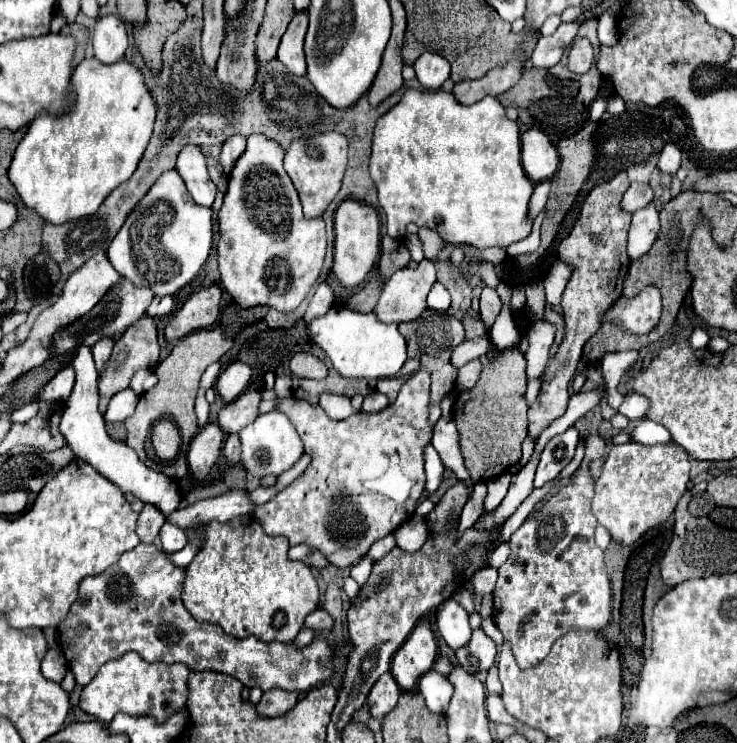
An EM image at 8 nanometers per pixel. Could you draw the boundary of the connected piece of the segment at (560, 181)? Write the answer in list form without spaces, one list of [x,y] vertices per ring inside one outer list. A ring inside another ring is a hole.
[[[588,121],[588,123],[584,125],[584,129],[580,129],[580,133],[576,133],[576,135],[572,135],[572,137],[566,137],[566,139],[562,139],[562,141],[558,143],[560,167],[558,167],[556,175],[552,177],[552,191],[550,191],[550,199],[548,199],[548,203],[546,203],[546,209],[548,209],[548,211],[546,211],[544,223],[542,223],[542,245],[538,247],[538,253],[528,253],[528,255],[516,257],[516,261],[520,263],[520,267],[526,269],[528,265],[532,265],[538,257],[544,255],[544,251],[546,251],[546,249],[550,247],[550,243],[556,239],[556,233],[558,233],[558,229],[560,229],[560,223],[564,221],[566,213],[568,213],[570,207],[574,205],[574,201],[576,201],[580,189],[584,187],[584,183],[586,183],[586,179],[588,179],[588,175],[590,175],[590,171],[592,171],[592,165],[594,165],[594,161],[596,161],[598,151],[596,151],[596,145],[594,145],[594,141],[592,141],[592,135],[594,135],[596,127],[598,127],[598,123]]]

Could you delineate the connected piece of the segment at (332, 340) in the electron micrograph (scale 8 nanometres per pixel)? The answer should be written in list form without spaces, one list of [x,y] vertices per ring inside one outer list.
[[[332,307],[328,313],[308,323],[308,335],[324,353],[328,353],[334,369],[346,379],[394,377],[408,359],[406,341],[400,335],[398,325],[382,323],[374,313],[354,313],[344,307]]]

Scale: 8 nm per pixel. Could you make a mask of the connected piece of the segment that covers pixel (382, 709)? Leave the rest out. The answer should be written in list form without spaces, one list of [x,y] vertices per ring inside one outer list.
[[[384,673],[372,687],[370,695],[368,695],[368,709],[370,709],[370,715],[376,717],[376,719],[382,719],[384,715],[388,715],[398,699],[402,695],[402,689],[400,685],[396,683],[396,679],[390,675],[390,673]]]

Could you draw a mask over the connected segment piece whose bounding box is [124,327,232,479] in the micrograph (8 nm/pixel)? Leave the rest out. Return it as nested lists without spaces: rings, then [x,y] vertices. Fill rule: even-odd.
[[[212,327],[212,329],[200,329],[194,331],[190,335],[186,335],[184,339],[180,339],[180,343],[170,351],[170,355],[156,367],[156,377],[158,383],[146,391],[140,397],[140,403],[134,411],[132,417],[128,417],[124,423],[128,425],[128,437],[126,443],[138,453],[138,457],[142,459],[142,463],[154,471],[160,471],[172,479],[182,479],[188,473],[188,445],[194,439],[194,435],[198,433],[198,421],[196,421],[196,413],[194,413],[194,399],[196,399],[196,391],[198,391],[198,383],[200,377],[204,373],[204,369],[218,361],[226,351],[232,349],[232,341],[224,335],[224,331],[220,327]],[[160,417],[174,417],[178,429],[180,429],[180,437],[182,437],[182,447],[178,451],[178,457],[170,463],[160,463],[154,455],[148,455],[148,439],[150,439],[150,427],[156,419]]]

